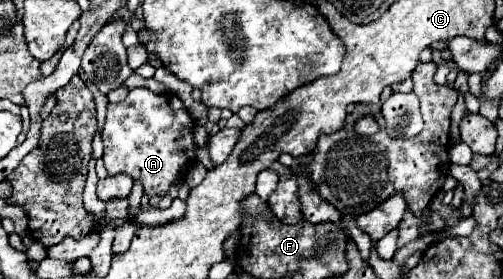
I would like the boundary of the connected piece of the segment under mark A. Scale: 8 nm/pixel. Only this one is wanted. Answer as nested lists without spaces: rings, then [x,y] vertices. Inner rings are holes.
[[[143,87],[131,89],[123,103],[109,103],[107,107],[107,121],[101,135],[107,173],[129,175],[135,183],[143,185],[149,197],[167,195],[169,187],[185,179],[187,171],[197,163],[193,127],[195,121],[175,93],[153,93]]]

